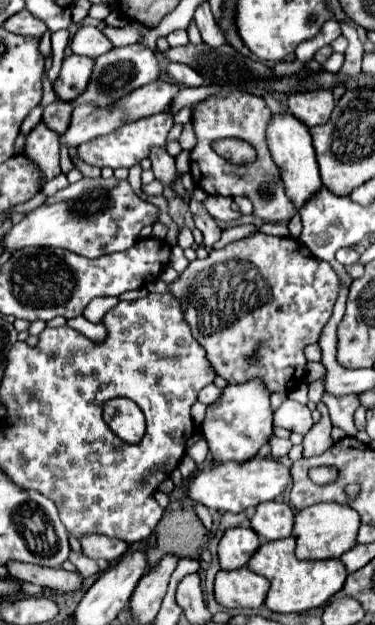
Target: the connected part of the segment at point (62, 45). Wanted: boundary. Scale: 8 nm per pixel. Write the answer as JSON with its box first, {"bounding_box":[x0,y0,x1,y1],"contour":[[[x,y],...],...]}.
{"bounding_box":[48,30,70,82],"contour":[[[59,30],[51,34],[51,48],[53,53],[52,68],[48,72],[50,76],[50,82],[54,82],[56,74],[58,74],[58,68],[61,68],[64,51],[70,42],[70,34],[67,30]]]}

